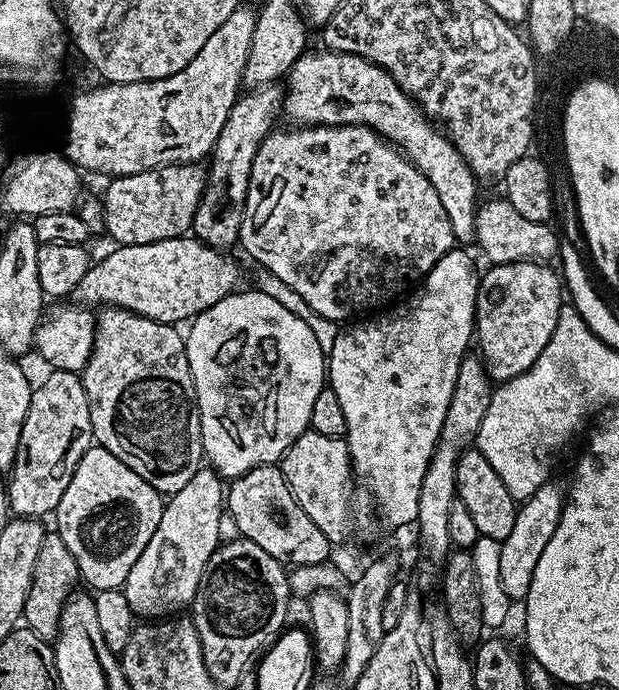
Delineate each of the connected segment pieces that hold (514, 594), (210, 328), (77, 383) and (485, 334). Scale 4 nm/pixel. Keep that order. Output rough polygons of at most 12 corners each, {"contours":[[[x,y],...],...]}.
{"contours":[[[565,485],[538,486],[500,541],[502,589],[530,594],[534,566],[558,530]],[[237,290],[184,349],[207,463],[276,464],[326,387],[310,326]],[[74,372],[32,389],[8,506],[55,513],[93,447],[90,402]],[[534,260],[480,276],[474,344],[521,376],[558,326],[562,276]]]}

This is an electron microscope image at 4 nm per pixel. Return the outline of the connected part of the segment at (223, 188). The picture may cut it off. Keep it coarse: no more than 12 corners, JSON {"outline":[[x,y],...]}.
{"outline":[[279,83],[234,102],[190,229],[239,245],[254,154],[281,115]]}

